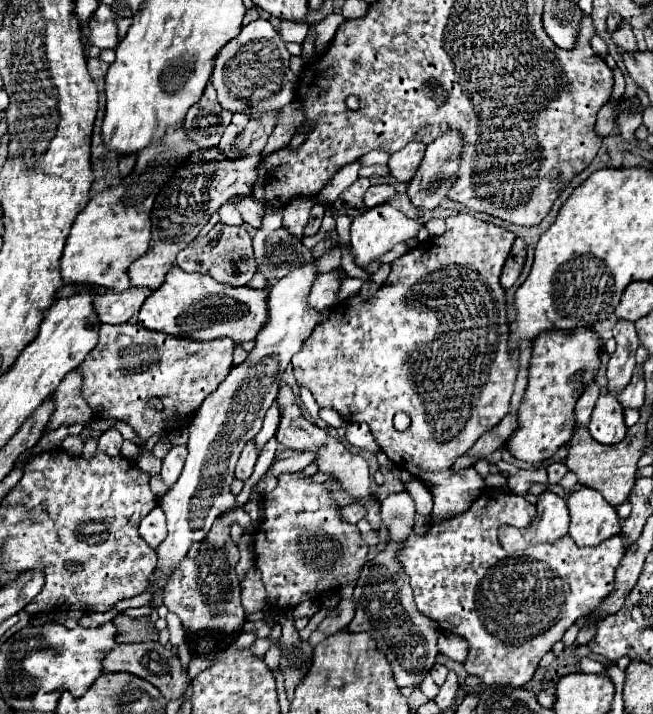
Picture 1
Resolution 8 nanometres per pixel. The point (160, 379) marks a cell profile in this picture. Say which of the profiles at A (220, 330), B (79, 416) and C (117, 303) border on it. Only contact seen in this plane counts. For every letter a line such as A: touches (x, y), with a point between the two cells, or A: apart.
A: touches (181, 336)
B: touches (82, 393)
C: touches (117, 324)

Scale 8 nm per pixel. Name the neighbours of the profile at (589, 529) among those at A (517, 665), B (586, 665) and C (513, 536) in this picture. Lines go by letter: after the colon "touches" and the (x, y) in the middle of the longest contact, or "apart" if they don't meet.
A: touches (590, 545)
B: apart
C: touches (569, 514)

